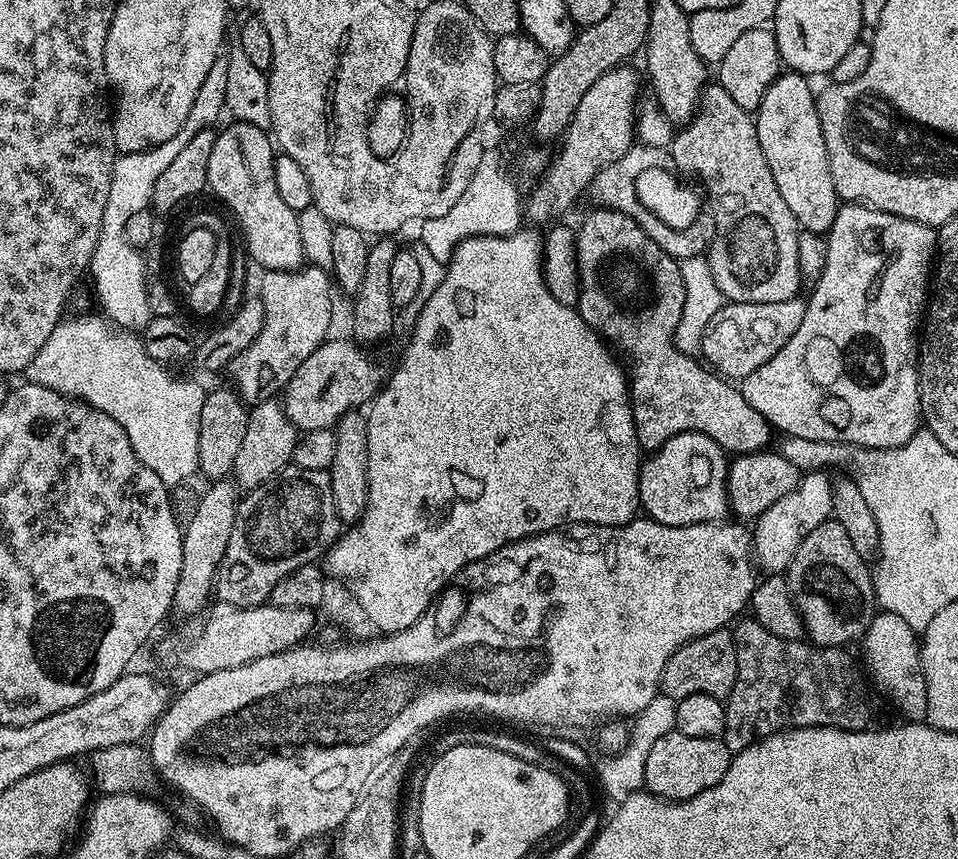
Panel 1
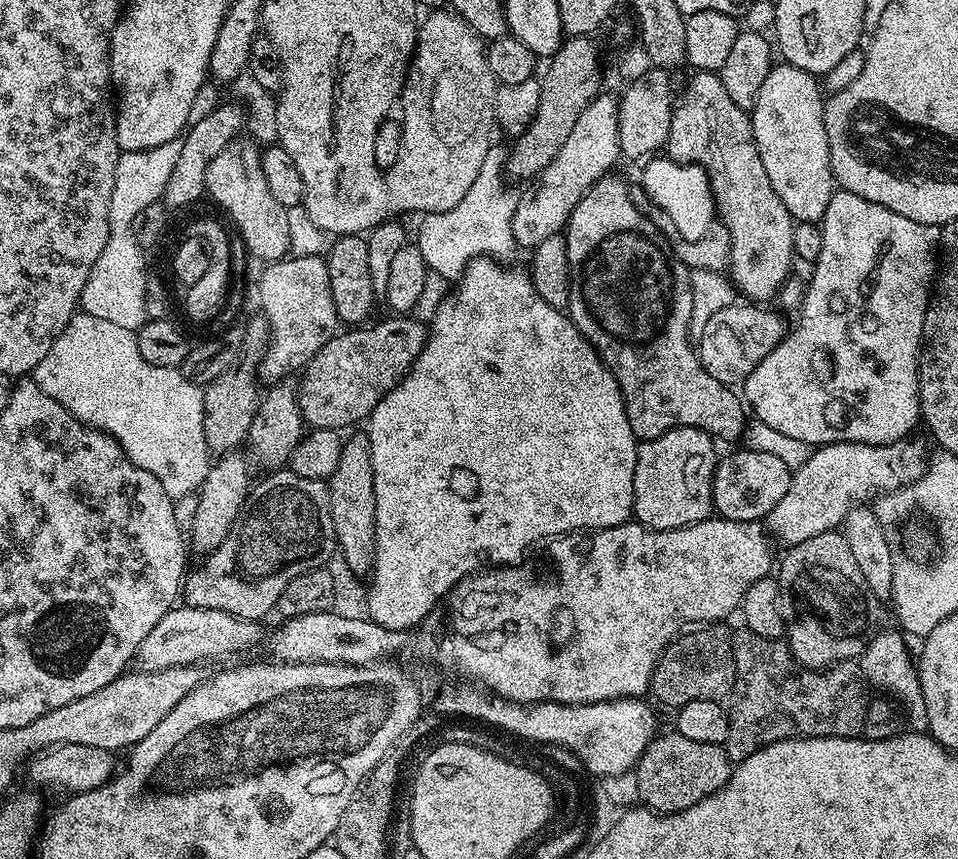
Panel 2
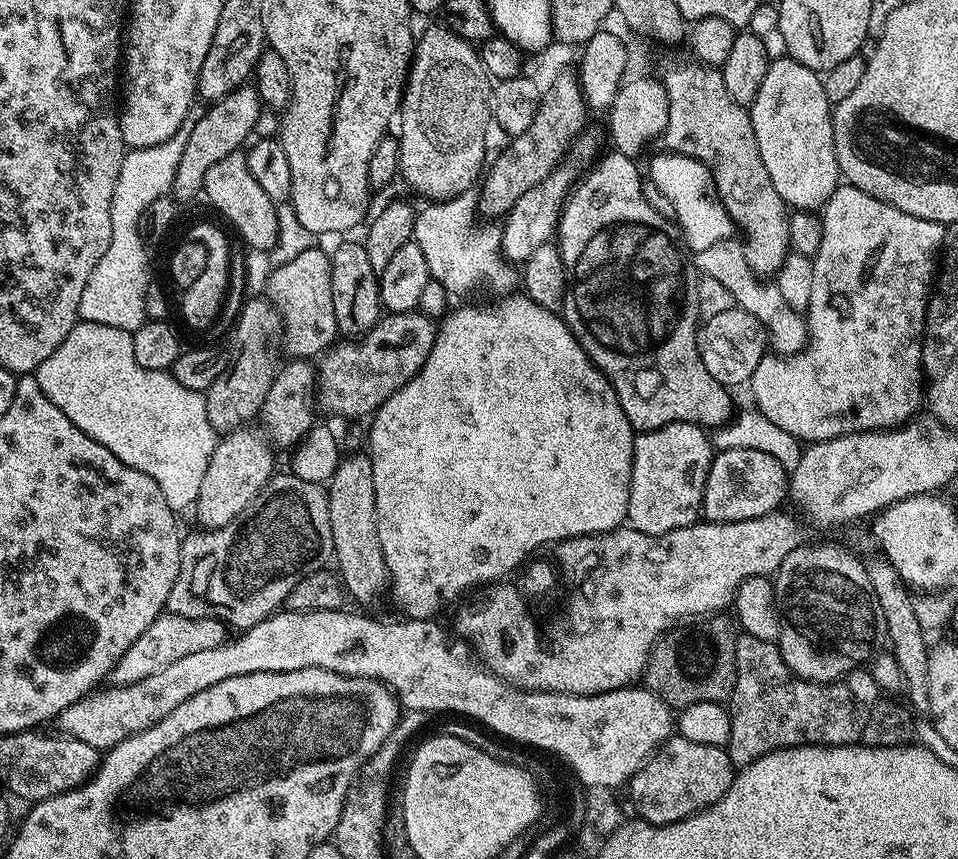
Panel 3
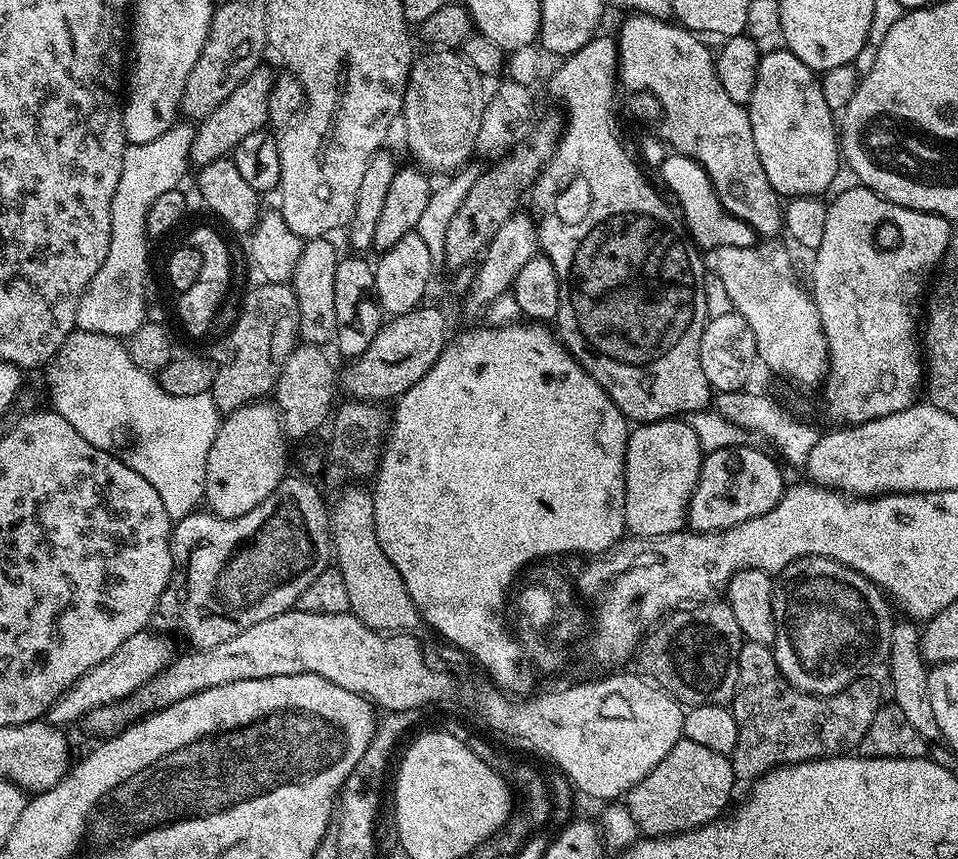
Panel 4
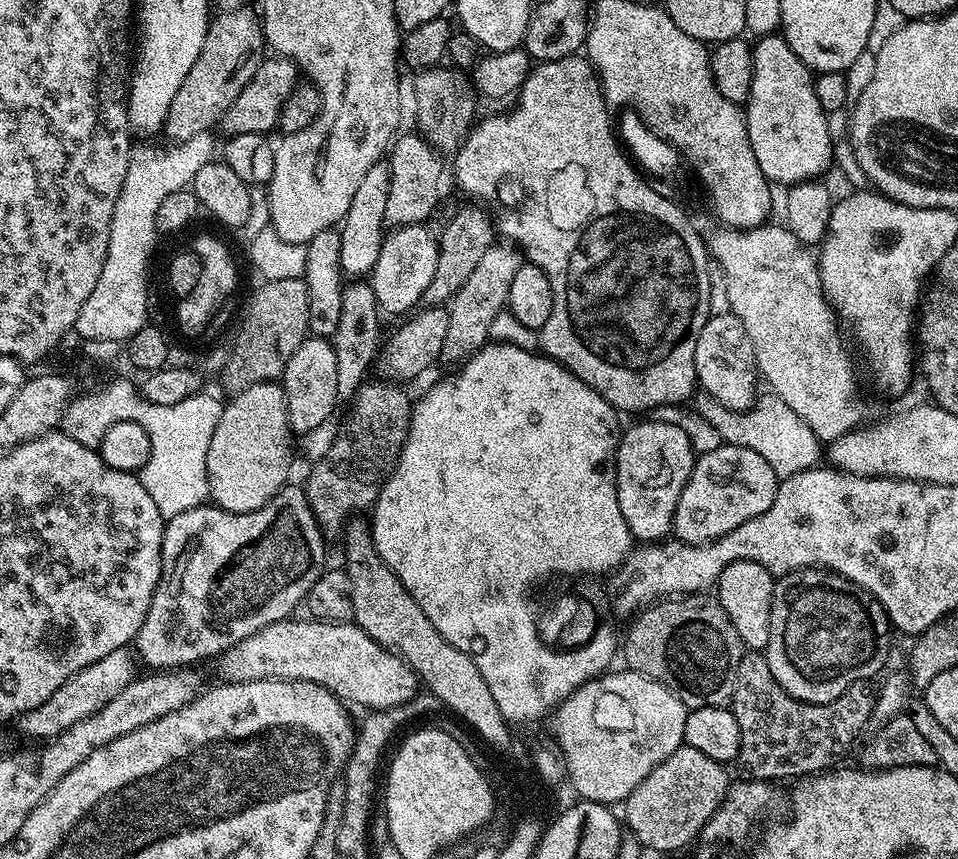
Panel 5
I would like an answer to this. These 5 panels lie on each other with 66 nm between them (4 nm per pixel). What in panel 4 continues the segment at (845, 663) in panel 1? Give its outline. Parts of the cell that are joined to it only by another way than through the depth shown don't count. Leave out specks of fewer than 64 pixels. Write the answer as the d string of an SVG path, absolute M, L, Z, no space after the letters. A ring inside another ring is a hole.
M741 643L738 682L730 701L738 726L738 742L730 753L737 781L755 782L770 769L785 764L855 753L882 705L879 686L868 679L872 678L850 682L829 696L806 694L786 682L769 645Z

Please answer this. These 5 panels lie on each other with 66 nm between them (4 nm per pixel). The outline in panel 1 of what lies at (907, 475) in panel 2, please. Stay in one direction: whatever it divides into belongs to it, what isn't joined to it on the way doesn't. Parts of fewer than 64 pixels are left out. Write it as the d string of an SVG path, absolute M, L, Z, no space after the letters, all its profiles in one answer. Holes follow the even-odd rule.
M805 471L800 477L798 486L794 486L794 490L790 490L790 494L786 494L786 498L778 498L778 502L774 502L774 506L770 506L770 510L766 510L762 515L755 517L754 524L756 524L756 528L753 527L751 529L752 551L755 563L761 569L764 567L765 573L787 573L790 562L798 550L798 546L802 546L802 538L806 538L806 534L810 534L810 530L814 530L814 526L822 526L822 522L826 522L832 516L833 481L831 479L828 480L827 474L824 473L827 471L816 471L820 472Z

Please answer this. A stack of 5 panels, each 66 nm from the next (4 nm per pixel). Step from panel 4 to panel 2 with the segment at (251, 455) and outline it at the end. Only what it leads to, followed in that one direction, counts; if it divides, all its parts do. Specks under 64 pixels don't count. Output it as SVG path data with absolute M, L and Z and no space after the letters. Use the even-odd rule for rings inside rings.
M240 454L221 455L217 459L220 461L217 464L215 461L209 467L200 491L195 493L196 509L192 512L190 544L193 549L196 547L200 554L213 552L222 542L222 538L226 538L228 533L232 531L232 525L235 524L254 483L253 469L250 467L249 461L243 455L241 456Z

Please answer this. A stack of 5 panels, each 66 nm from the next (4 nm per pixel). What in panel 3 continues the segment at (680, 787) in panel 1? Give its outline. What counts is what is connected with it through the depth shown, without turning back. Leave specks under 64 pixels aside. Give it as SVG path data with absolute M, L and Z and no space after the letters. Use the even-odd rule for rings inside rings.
M673 734L632 775L626 791L632 795L635 815L645 824L673 824L717 804L726 790L730 790L733 775L734 765L727 747L702 746L699 742L690 742L690 738Z

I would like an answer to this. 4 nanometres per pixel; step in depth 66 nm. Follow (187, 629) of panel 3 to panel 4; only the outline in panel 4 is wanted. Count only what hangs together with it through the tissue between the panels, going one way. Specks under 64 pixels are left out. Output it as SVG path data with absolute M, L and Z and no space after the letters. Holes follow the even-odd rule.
M145 630L126 638L122 646L106 660L94 666L84 674L74 686L70 686L54 702L54 706L47 714L47 723L55 726L72 724L75 720L83 721L90 710L98 710L102 706L118 704L122 700L135 697L146 682L150 682L163 672L164 667L172 663L174 651L167 635L157 634L152 630Z

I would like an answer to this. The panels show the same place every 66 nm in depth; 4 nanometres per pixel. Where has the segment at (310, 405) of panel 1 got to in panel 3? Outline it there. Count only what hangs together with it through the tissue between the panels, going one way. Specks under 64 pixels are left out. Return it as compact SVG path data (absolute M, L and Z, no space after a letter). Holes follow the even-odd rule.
M419 310L390 312L381 315L379 322L364 336L333 344L318 360L314 400L319 411L321 408L348 420L371 417L390 394L402 390L422 370L436 341L436 330L434 320Z

